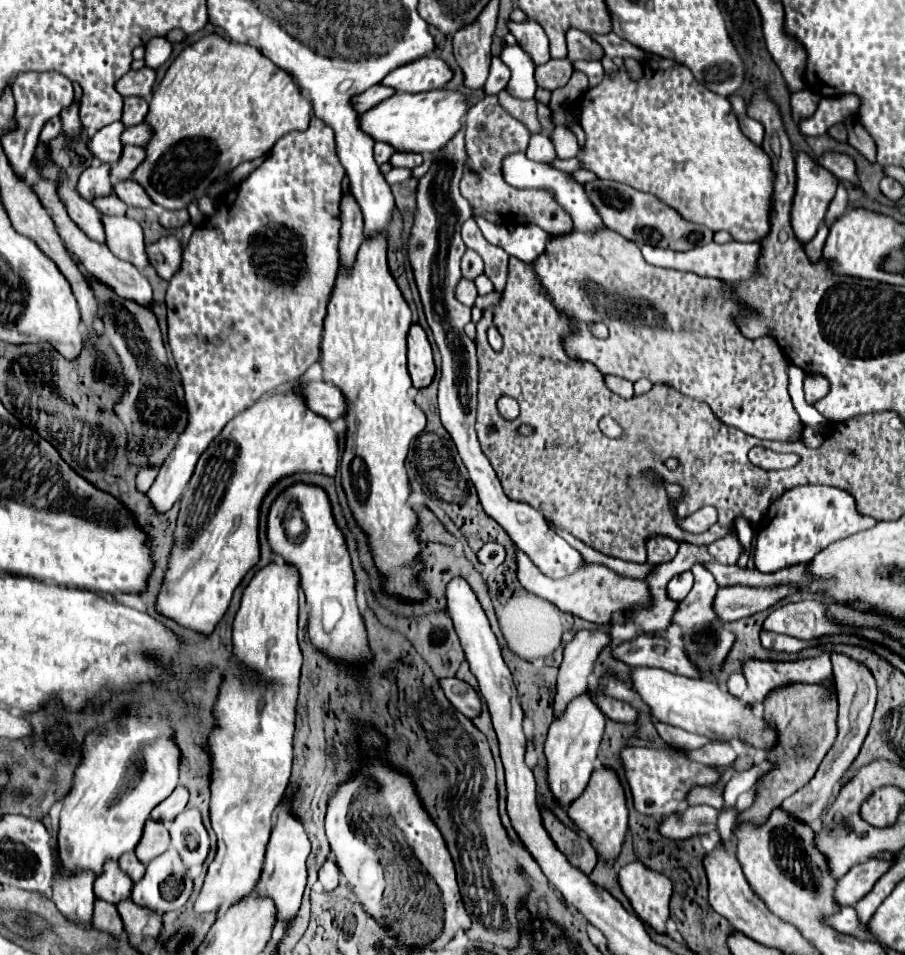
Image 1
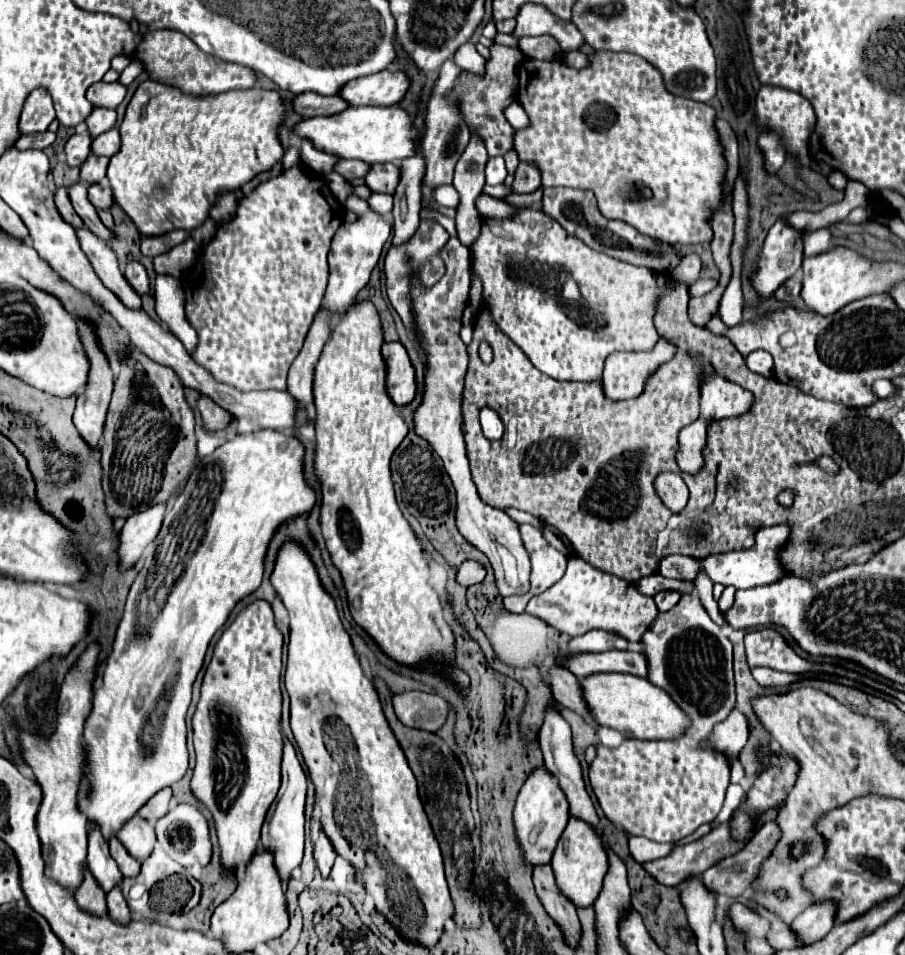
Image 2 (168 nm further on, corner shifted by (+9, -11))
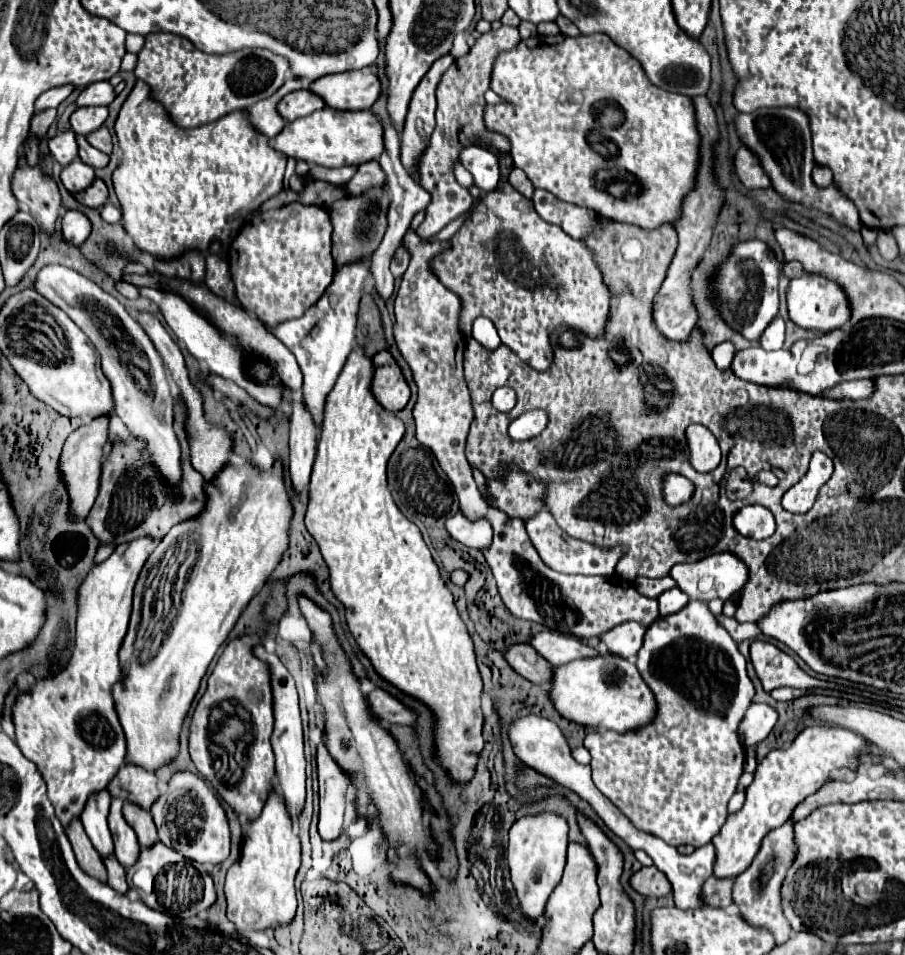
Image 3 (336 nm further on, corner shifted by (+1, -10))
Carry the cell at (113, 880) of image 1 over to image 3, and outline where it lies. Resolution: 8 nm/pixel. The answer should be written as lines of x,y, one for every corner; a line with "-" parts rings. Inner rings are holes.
99,791
93,797
89,797
89,801
81,813
81,823
85,827
85,833
103,859
107,855
113,855
113,837
107,827
111,799
113,797
109,791

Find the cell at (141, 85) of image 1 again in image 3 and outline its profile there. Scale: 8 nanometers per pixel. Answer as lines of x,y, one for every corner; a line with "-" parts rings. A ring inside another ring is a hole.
99,81
99,83
93,83
91,87
87,87
87,89
83,89
79,93
77,105
79,107
89,107
89,105
105,105
105,107
109,107
115,97
117,97
115,87
109,81

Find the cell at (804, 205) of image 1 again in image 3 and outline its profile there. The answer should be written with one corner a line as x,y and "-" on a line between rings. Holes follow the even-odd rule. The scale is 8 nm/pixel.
745,241
739,243
731,257
727,259
727,263
723,263
717,271
717,281
715,281
715,289
717,289
717,307
723,315
723,319
737,331
743,333
743,337
747,337
749,341
759,339
761,333
765,331
765,327
771,323
771,319
777,315
779,311
779,277
787,275
789,279
799,277
803,273
803,265
799,261
787,261
783,263
783,259
777,259
775,251
763,243
763,241

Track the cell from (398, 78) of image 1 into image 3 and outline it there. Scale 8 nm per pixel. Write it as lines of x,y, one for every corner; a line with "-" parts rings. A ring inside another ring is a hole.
371,67
361,71
345,71
325,75
309,85
309,89
321,95
327,107
361,111
373,107
381,95
381,81

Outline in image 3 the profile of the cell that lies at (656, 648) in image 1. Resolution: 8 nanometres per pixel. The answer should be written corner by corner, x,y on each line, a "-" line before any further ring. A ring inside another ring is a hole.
555,631
535,633
531,637
531,645
539,651
539,655
543,655
553,665
571,663
575,659
591,659
591,657
601,655
597,649
581,643
579,639
569,637
569,635
561,635

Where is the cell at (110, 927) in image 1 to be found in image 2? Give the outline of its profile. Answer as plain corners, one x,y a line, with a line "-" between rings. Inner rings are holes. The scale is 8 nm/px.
83,864
83,882
75,890
75,900
81,908
87,908
89,912
107,912
105,892
99,886
99,882
93,878
87,864

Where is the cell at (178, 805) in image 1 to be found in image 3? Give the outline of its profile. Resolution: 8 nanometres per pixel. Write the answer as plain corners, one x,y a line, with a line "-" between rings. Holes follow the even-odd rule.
123,765
111,781
109,791
113,797
135,803
147,811
151,809
151,803
155,803
155,799
159,799
161,795
157,777
135,765

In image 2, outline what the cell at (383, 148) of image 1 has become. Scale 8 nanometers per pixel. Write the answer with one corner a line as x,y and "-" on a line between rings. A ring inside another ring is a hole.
337,160
333,172
341,174
345,180
351,180
351,178
363,178
367,174
367,168
369,164
363,164
359,160

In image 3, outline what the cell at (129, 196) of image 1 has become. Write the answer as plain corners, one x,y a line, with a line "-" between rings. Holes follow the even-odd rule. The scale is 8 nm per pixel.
97,177
89,189
85,189
85,191
77,193
75,197
77,197
81,203
85,203
87,207
99,209
99,207
103,207
103,205
107,203
109,193
107,193
107,185
105,185
105,181

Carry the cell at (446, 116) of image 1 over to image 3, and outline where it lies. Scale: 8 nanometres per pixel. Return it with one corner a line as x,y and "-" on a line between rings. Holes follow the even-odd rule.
325,107
307,117
287,123
287,127
271,143
287,157
303,159
307,163
323,167
343,167
379,159
385,151
383,129
383,121
371,111
339,111
333,107

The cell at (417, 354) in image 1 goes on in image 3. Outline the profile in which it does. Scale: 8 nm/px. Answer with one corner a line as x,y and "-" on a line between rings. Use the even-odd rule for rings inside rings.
387,349
379,351
373,357
373,363
375,363
375,381
371,385
371,391
375,399
387,411
393,411
393,413
401,411
411,399
411,389
407,385
403,369

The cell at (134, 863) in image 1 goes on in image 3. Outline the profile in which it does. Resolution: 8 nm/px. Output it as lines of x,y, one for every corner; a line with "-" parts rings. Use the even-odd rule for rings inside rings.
113,797
111,811
109,811
109,829
115,839
115,857
125,869
129,869
131,865
135,865
135,859
139,859
141,849
139,849
135,831
127,825
127,821
121,815
121,805
123,801

